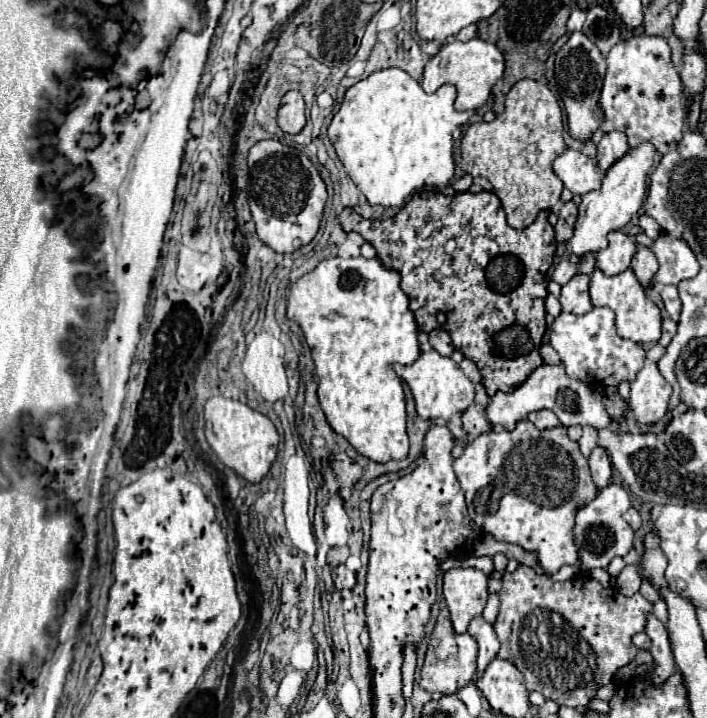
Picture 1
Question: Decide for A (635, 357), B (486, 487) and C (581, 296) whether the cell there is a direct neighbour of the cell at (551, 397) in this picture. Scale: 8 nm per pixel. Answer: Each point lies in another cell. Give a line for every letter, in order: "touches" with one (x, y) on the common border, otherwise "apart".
A: touches (577, 378)
B: touches (510, 429)
C: apart

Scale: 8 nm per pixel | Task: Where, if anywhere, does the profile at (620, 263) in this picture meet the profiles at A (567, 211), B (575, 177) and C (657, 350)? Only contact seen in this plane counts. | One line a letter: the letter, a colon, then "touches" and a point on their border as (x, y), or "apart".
A: apart
B: apart
C: apart

